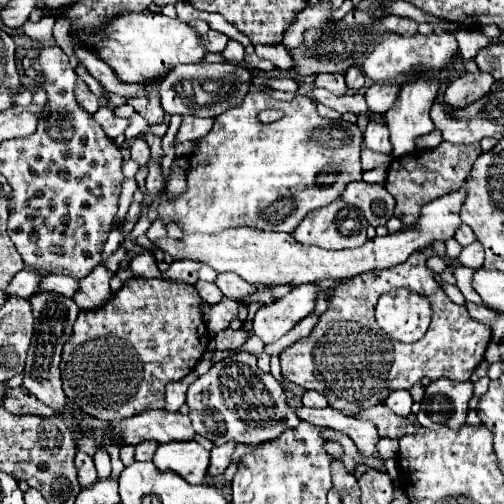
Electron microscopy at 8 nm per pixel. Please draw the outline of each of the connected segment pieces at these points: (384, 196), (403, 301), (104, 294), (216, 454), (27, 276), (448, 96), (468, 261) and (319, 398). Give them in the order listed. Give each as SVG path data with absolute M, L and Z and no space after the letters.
M365 181L349 183L339 199L361 209L369 225L373 227L385 225L393 215L393 207L395 207L395 199L387 193L383 185L369 185Z
M407 289L385 293L375 307L379 327L401 343L419 341L429 327L429 315L427 299Z
M105 265L95 267L95 271L91 271L91 275L81 279L81 287L77 291L77 295L73 297L75 303L81 309L95 309L99 305L103 305L105 299L109 299L111 289L109 289L109 281L115 277L113 271L109 271Z
M229 441L225 445L219 445L219 447L213 447L211 449L211 463L209 463L209 475L221 475L229 463L231 463L231 455L235 451L235 443Z
M23 269L19 271L13 281L9 283L9 287L5 289L7 295L23 295L23 299L29 299L37 289L39 289L39 283L43 279L43 271L33 271L33 269Z
M477 71L477 73L465 73L457 79L453 79L447 89L445 89L445 103L453 105L453 107L465 107L477 99L481 99L493 83L493 75L485 73L485 71Z
M479 241L463 247L463 251L459 253L459 257L455 259L459 265L463 267L471 267L471 269L479 269L483 265L483 245Z
M305 391L303 405L305 407L327 407L329 403L327 403L327 399L321 393L317 393L317 391Z

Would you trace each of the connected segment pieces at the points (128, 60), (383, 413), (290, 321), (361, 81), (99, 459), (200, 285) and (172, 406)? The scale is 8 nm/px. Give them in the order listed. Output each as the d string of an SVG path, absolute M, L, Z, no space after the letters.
M127 13L115 17L111 25L89 37L95 43L99 59L103 59L121 81L125 83L147 83L157 81L173 71L181 63L197 63L207 55L201 35L177 17L165 17L161 13Z
M385 403L375 405L375 407L367 409L367 411L353 413L353 415L359 417L359 419L369 419L379 429L379 435L381 437L389 437L389 439L399 439L403 435L413 435L415 431L421 429L419 423L410 425L410 420L407 418L399 417L399 415L387 411Z
M305 283L291 289L271 307L261 307L253 319L253 333L263 343L275 343L289 333L301 319L313 313L323 289L317 283Z
M349 67L345 71L345 79L347 79L347 87L351 91L359 91L365 85L365 77L363 77L363 73L357 67Z
M99 449L99 451L95 453L95 467L97 467L99 477L111 473L111 459L109 459L109 453L107 453L105 449Z
M197 281L195 283L195 289L197 289L197 293L201 295L201 299L205 301L205 303L217 303L219 301L219 297L223 297L223 293L219 291L219 287L215 285L215 283L207 283L207 281Z
M191 373L179 381L169 381L165 387L165 409L167 411L179 411L179 407L185 403L187 387L197 379L197 373Z

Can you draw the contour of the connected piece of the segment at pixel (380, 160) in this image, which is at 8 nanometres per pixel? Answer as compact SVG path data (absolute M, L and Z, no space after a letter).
M363 147L363 151L361 151L361 165L363 165L365 171L367 171L367 169L375 169L375 167L379 167L379 165L389 165L391 161L393 161L393 155L375 153L375 151L367 149L367 147Z

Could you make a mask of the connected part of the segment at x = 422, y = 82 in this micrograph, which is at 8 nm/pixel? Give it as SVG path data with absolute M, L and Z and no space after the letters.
M413 79L403 85L403 91L399 91L399 99L385 113L385 121L389 119L389 133L391 133L391 145L393 145L395 157L413 153L417 149L415 141L423 135L429 135L435 129L429 117L429 109L437 97L437 91L439 91L439 79Z

